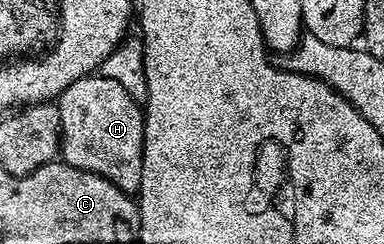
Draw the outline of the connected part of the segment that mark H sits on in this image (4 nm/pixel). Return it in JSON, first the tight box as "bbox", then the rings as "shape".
{"bbox":[56,76,143,194],"shape":[[[101,76],[68,84],[56,105],[62,121],[61,161],[112,180],[125,194],[137,192],[142,175],[143,107],[124,92],[119,82]]]}

